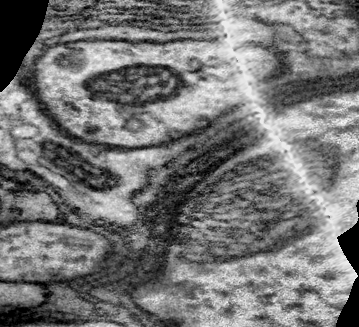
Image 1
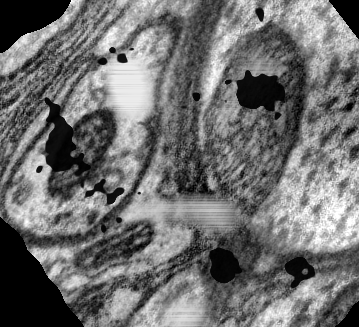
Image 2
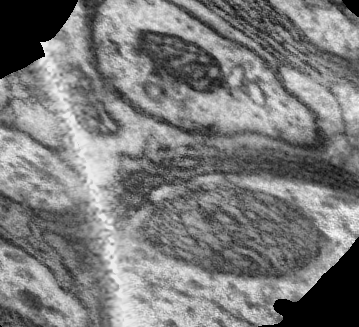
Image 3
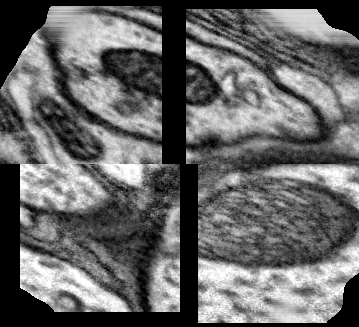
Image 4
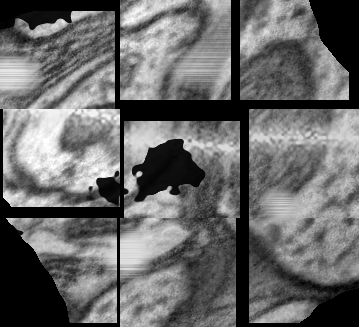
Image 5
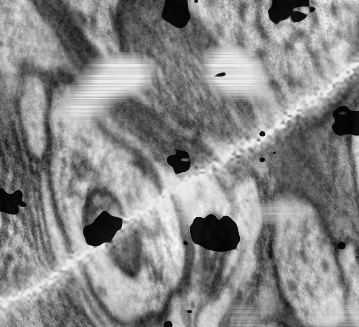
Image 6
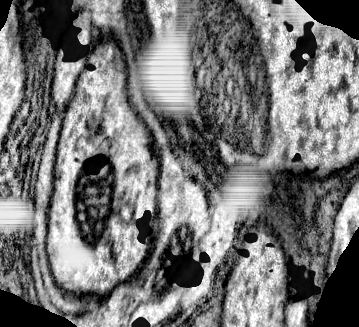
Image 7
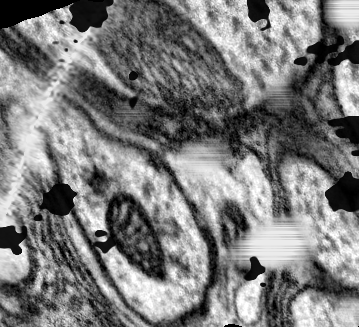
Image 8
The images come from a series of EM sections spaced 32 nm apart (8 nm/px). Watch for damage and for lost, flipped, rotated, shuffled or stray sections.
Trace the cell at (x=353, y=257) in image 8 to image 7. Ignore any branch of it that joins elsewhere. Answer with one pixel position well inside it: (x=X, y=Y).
(x=256, y=295)

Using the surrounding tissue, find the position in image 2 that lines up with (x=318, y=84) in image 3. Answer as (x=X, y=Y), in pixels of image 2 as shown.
(x=117, y=18)

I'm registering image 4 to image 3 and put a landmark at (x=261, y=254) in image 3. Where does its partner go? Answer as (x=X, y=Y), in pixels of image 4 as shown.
(x=297, y=239)

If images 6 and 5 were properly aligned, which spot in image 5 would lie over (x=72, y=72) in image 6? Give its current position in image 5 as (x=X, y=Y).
(x=212, y=23)

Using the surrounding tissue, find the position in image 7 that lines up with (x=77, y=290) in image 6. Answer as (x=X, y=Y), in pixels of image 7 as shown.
(x=31, y=245)

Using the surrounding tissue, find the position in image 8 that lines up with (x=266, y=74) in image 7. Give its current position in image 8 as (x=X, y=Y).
(x=197, y=33)

